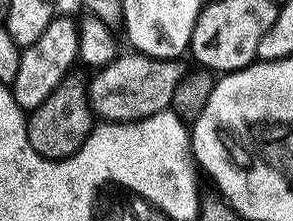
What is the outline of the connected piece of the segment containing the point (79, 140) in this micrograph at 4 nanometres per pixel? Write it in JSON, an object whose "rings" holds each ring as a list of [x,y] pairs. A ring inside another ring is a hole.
{"rings":[[[70,73],[61,87],[45,99],[43,106],[30,114],[27,123],[29,143],[33,143],[33,151],[37,151],[37,155],[50,161],[64,161],[80,153],[96,127],[97,118],[91,110],[91,87],[88,78],[83,78],[81,73]]]}

